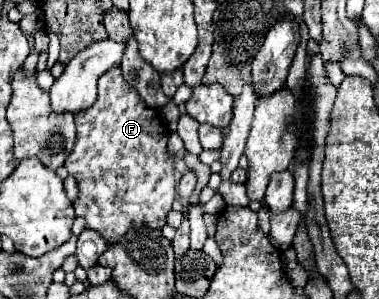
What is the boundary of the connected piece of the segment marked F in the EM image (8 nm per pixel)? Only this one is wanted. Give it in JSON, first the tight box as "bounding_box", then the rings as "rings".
{"bounding_box":[65,66,175,244],"rings":[[[115,66],[107,70],[99,78],[99,92],[95,104],[75,116],[77,140],[75,148],[69,154],[65,168],[77,180],[79,198],[75,200],[75,214],[83,216],[87,228],[97,230],[111,244],[117,242],[131,226],[153,226],[161,228],[165,224],[165,216],[171,210],[175,200],[175,180],[173,180],[173,156],[165,152],[169,130],[165,130],[163,118],[157,110],[147,108],[139,94],[129,88],[129,84],[121,76],[121,68]]]}

